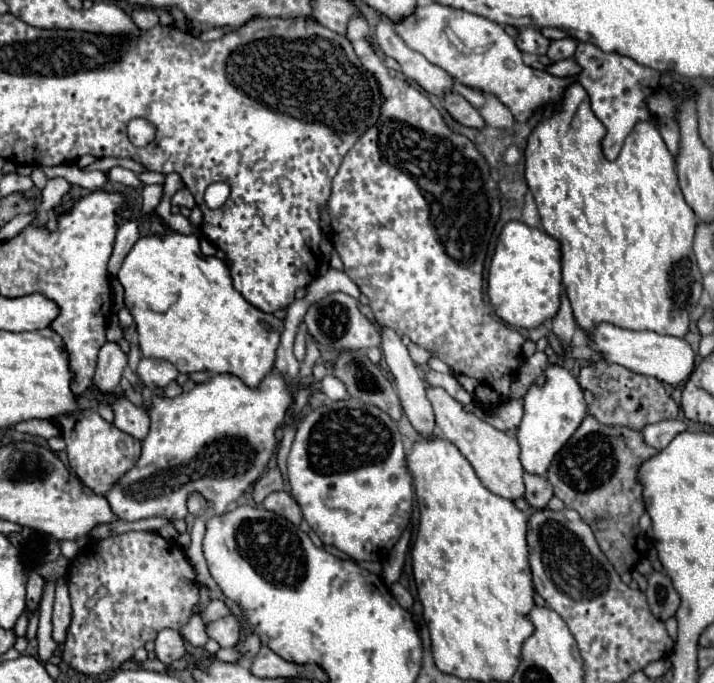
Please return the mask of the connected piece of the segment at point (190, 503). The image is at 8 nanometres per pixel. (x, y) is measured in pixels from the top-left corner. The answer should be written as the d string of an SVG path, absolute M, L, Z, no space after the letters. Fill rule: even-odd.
M191 493L191 495L189 495L189 499L187 499L187 509L189 509L189 513L199 515L205 507L207 507L207 501L203 499L201 493Z

